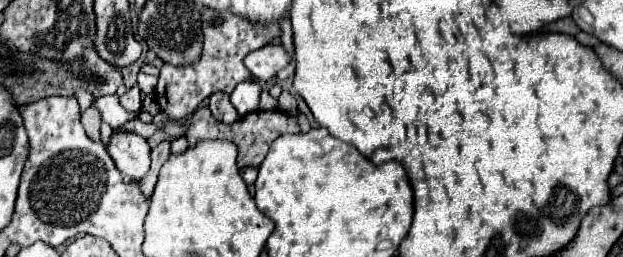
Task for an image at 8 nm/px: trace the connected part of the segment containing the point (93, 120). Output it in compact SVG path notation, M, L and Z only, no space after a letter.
M93 106L85 110L85 132L93 140L101 140L101 118L99 118L99 112L93 110Z

